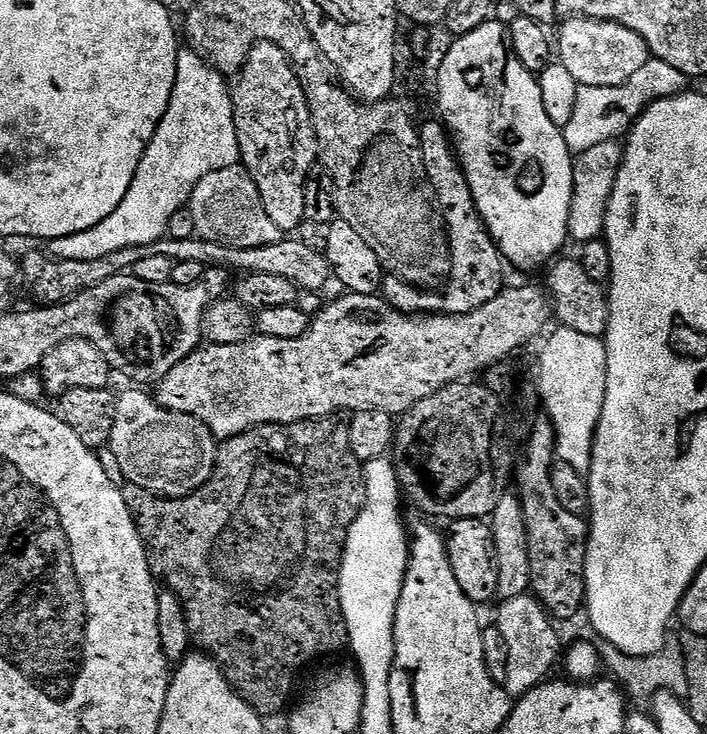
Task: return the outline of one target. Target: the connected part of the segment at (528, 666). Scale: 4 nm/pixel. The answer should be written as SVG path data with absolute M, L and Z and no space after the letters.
M535 595L510 598L499 606L501 608L496 616L496 628L500 631L500 640L504 643L505 650L508 651L502 686L509 696L519 698L545 683L553 675L552 667L555 664L557 666L562 656L562 637L553 617L545 612Z

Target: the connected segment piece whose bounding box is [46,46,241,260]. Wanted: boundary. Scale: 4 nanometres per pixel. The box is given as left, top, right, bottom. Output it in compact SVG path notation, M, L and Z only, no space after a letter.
M184 46L176 54L176 81L170 98L170 106L154 134L154 138L146 146L142 162L138 162L138 170L134 174L134 182L130 182L130 190L126 190L126 198L118 202L118 210L110 214L110 218L102 218L98 226L85 232L79 232L66 238L49 240L46 252L57 260L93 260L106 258L114 254L114 250L126 250L126 246L146 246L168 236L170 218L174 214L185 211L192 199L192 191L214 170L235 168L241 163L238 134L234 126L234 110L232 109L232 93L225 73L205 60L199 52Z

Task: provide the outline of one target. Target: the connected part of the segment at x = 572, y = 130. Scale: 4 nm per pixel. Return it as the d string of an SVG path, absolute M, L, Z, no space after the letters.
M650 58L646 66L642 66L622 86L586 86L579 85L574 98L574 110L570 114L570 122L562 126L566 146L574 154L599 146L601 142L619 141L627 137L638 119L654 102L662 98L679 96L689 87L690 77L682 74L682 70L674 70L674 66L666 62Z

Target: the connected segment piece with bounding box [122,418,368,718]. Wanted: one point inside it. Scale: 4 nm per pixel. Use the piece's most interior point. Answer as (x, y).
(254, 555)

